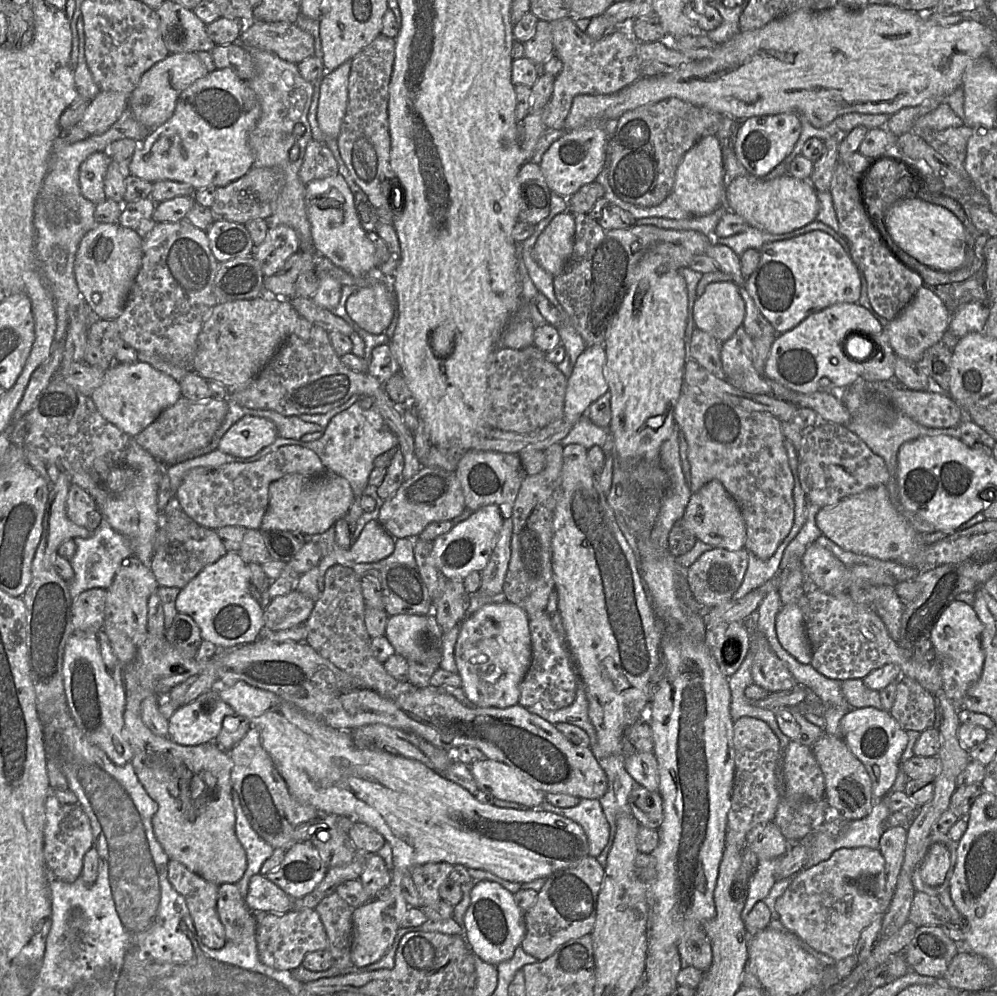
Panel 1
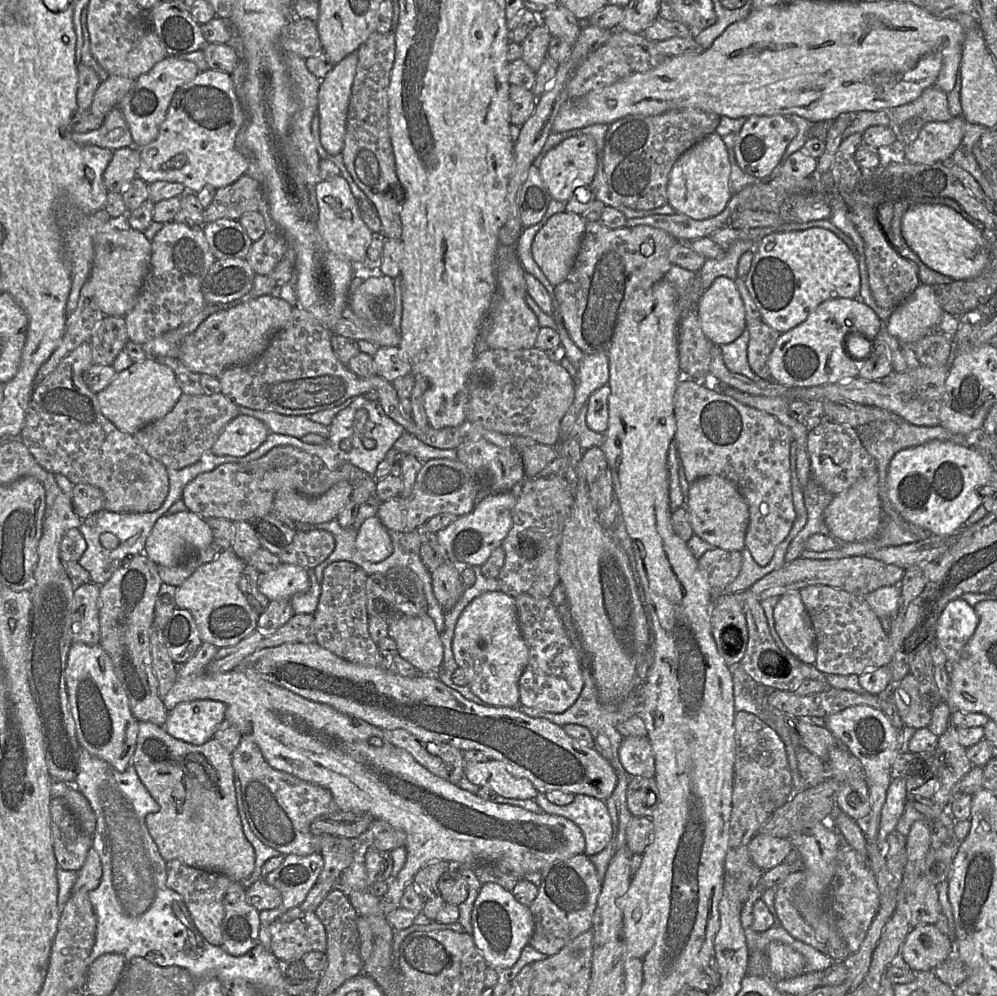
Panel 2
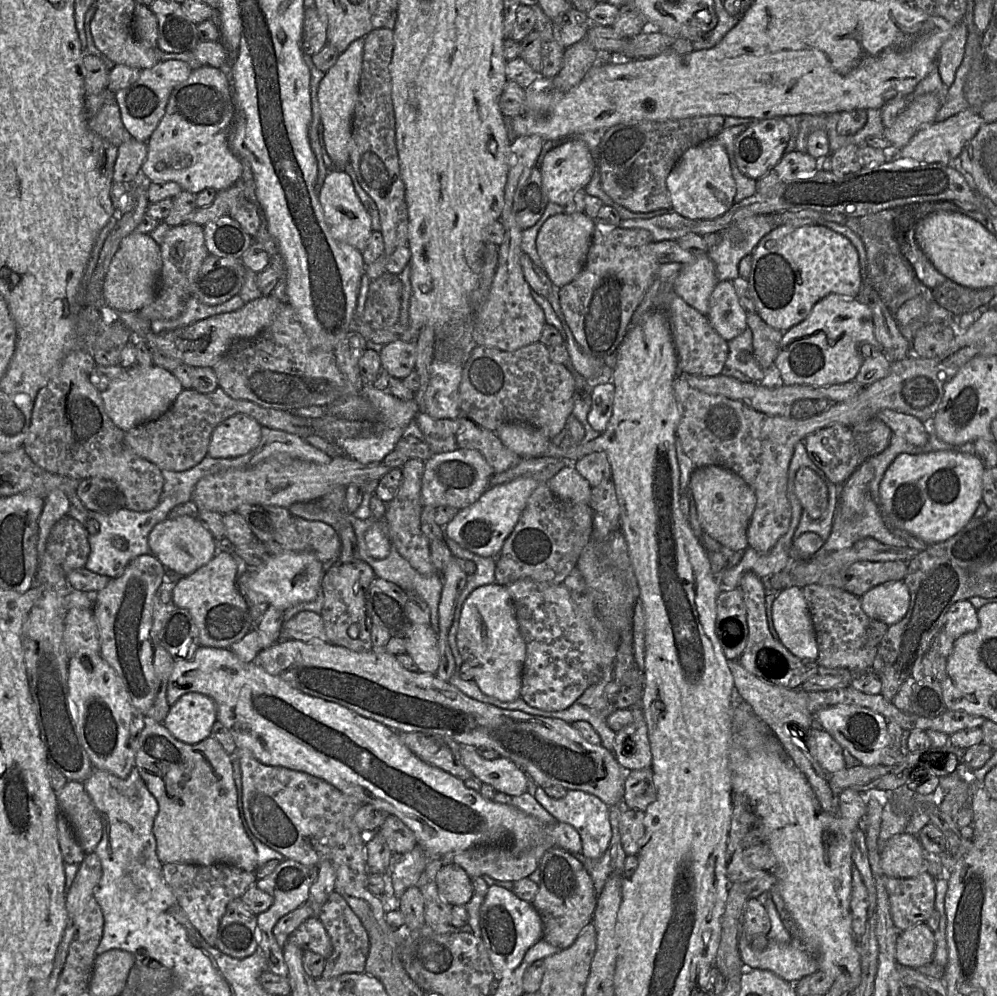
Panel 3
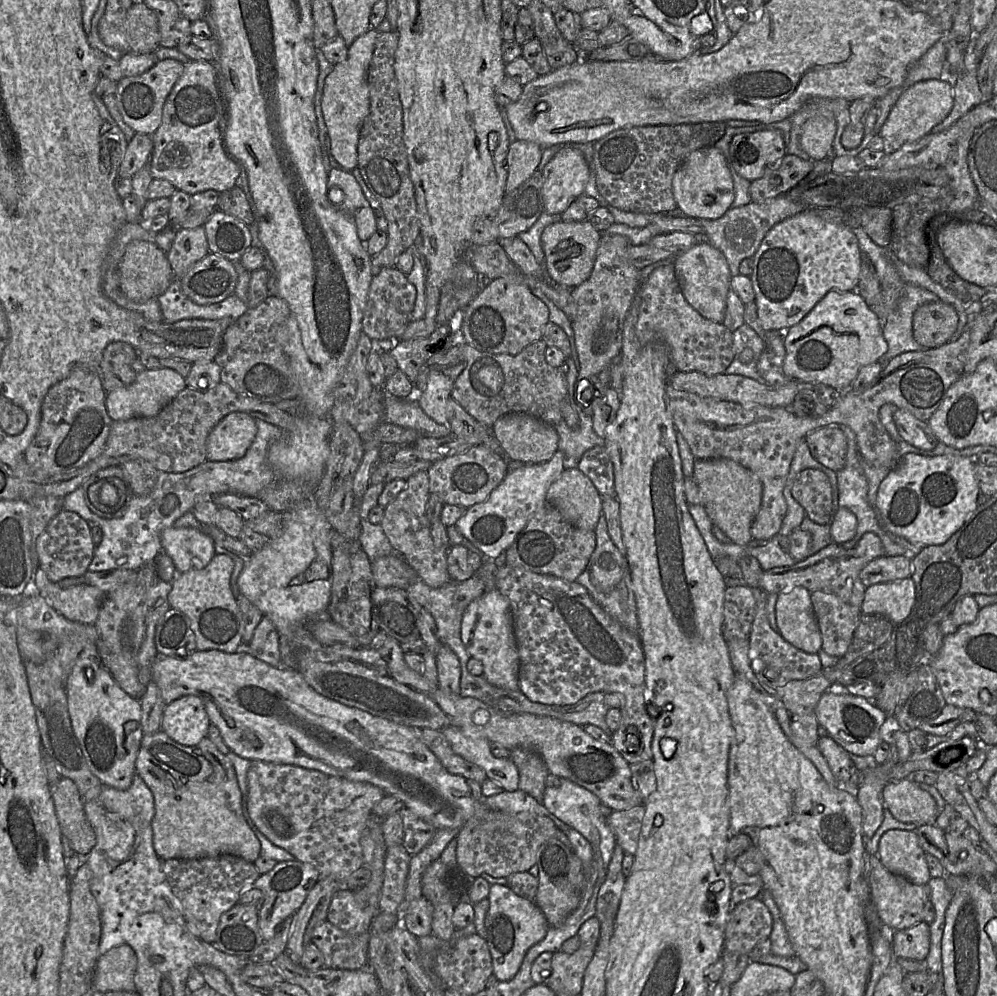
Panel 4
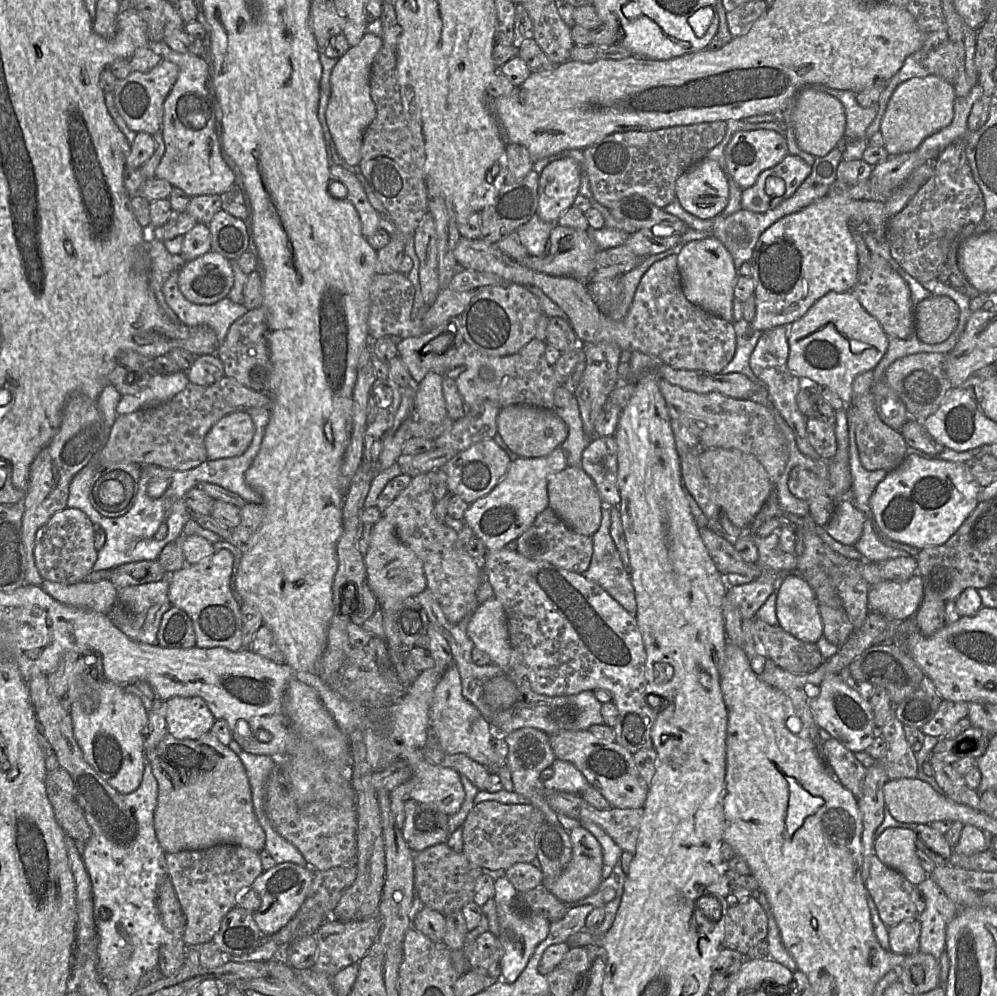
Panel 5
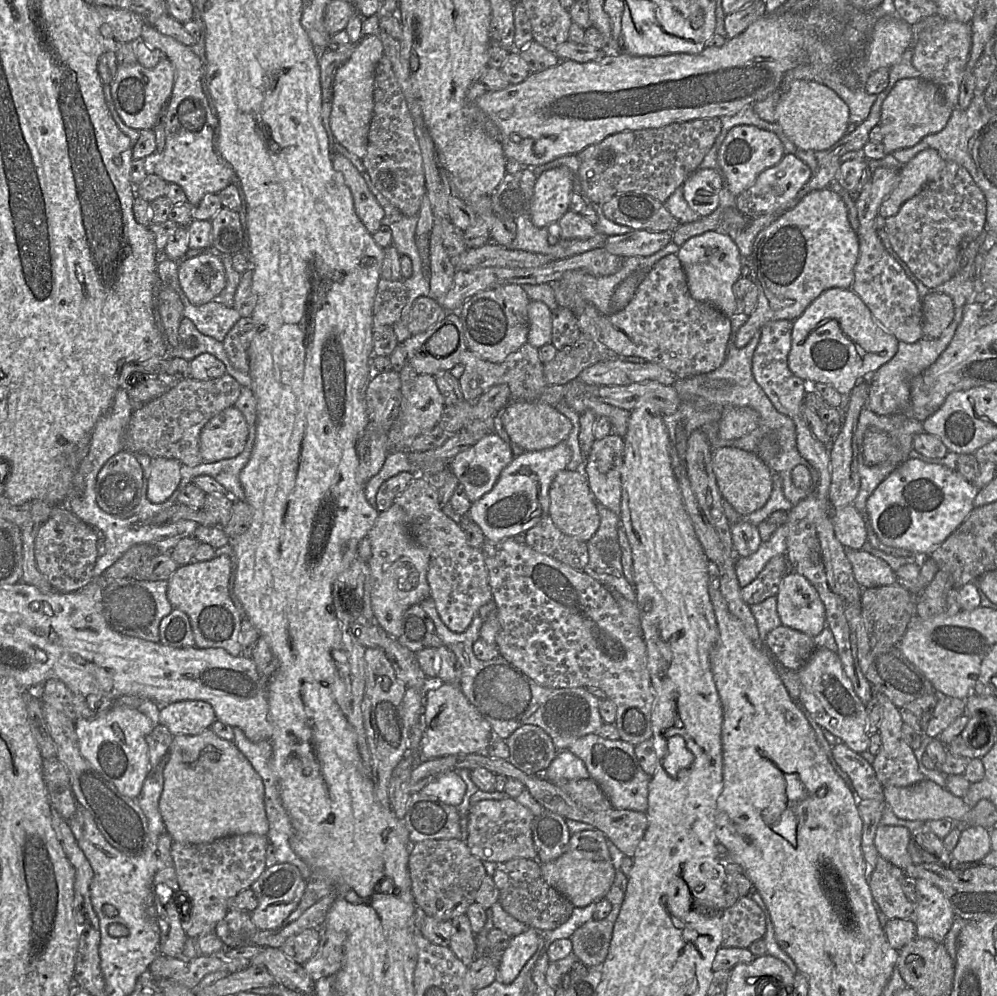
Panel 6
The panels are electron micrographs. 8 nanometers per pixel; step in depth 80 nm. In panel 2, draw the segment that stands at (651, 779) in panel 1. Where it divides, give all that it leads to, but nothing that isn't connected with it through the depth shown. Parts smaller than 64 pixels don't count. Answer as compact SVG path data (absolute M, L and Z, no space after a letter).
M647 736L624 737L618 753L622 766L630 776L654 777L655 758Z

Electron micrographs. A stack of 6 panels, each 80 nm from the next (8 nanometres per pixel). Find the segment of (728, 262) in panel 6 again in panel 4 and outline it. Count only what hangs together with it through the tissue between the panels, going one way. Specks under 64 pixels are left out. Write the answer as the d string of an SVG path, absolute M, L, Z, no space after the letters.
M699 241L674 258L675 274L688 303L703 317L722 323L731 289L731 273L725 255L708 241Z

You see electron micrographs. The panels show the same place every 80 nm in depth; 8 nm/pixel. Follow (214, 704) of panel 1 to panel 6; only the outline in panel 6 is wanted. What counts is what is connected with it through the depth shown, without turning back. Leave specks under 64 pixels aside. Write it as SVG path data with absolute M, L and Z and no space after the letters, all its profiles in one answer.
M186 700L160 706L159 723L166 726L173 736L197 735L211 728L216 716L206 701Z

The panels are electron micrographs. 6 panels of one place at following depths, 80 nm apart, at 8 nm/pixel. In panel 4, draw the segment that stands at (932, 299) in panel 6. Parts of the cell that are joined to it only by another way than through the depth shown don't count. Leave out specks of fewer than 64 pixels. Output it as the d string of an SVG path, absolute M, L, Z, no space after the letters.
M943 301L928 302L914 312L913 336L925 349L948 343L957 329L959 316L955 308Z

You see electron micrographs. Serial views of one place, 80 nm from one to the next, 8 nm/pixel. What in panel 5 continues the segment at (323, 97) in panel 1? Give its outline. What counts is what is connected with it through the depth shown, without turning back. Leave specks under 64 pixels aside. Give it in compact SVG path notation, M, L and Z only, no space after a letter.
M365 33L359 44L350 47L338 60L331 73L326 122L337 151L351 166L359 165L364 132L376 116L376 107L370 94L370 75L374 58L382 45L379 36Z

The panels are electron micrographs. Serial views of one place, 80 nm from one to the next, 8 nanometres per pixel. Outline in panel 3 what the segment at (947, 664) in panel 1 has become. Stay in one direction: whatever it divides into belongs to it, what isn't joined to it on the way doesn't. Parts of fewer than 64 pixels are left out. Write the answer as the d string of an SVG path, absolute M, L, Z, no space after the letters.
M960 600L951 605L945 615L943 629L954 640L975 631L979 627L977 609L968 600Z

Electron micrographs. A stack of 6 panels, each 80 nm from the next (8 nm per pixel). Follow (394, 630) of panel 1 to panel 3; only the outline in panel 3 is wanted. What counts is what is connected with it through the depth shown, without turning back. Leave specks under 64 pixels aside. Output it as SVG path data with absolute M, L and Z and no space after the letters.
M412 623L404 638L406 653L419 671L436 675L439 667L438 636L431 625Z

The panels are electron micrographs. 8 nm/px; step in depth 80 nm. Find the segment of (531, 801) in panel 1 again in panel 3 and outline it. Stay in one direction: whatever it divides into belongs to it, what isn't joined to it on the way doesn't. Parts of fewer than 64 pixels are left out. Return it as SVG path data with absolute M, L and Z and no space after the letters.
M460 745L461 761L465 767L472 773L473 777L481 783L493 786L498 792L510 796L519 796L528 791L530 778L509 759L500 757L495 760L487 760L481 757L476 747L470 745Z

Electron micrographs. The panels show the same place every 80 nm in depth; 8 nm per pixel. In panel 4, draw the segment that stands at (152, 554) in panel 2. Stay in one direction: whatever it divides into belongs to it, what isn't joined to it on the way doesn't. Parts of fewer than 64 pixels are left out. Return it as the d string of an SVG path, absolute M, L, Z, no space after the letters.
M172 526L162 531L160 540L178 573L202 569L216 555L212 537L196 528Z

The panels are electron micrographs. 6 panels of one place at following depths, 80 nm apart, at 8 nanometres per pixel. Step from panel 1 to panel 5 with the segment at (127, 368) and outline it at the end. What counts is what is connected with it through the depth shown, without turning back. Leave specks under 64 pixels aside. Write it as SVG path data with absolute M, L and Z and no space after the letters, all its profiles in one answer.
M178 371L173 374L155 373L151 375L147 387L139 393L122 395L117 404L116 411L118 415L122 415L159 405L184 390L188 383L186 371Z

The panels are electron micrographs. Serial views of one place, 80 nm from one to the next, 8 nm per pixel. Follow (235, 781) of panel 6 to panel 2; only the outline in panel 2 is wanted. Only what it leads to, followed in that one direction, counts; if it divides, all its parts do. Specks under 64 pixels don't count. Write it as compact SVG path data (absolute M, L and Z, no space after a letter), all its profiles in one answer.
M139 721L139 732L137 736L136 749L131 760L132 766L135 768L137 775L147 791L159 804L159 810L156 813L150 813L146 816L146 826L149 834L156 843L162 858L168 862L178 860L181 863L201 868L207 871L223 874L235 882L244 882L251 875L255 865L255 853L253 847L246 839L240 818L236 807L235 786L234 786L234 770L231 762L231 754L222 747L222 745L214 738L209 739L201 745L193 745L178 740L167 733L164 727L149 722Z

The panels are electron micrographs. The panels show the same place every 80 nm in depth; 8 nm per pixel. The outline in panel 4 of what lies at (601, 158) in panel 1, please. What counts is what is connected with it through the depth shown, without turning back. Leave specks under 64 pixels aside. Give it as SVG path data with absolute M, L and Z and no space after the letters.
M565 147L558 151L542 170L545 211L562 214L570 204L584 194L589 179L589 168L581 151Z

